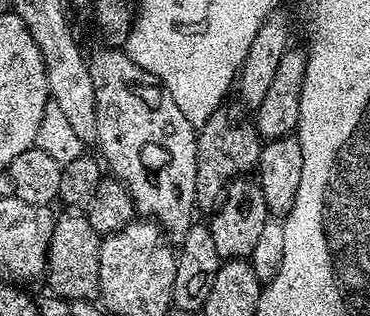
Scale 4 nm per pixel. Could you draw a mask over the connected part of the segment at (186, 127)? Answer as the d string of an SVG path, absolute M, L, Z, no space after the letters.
M115 46L107 47L111 48L103 48L89 56L93 90L97 98L98 155L109 172L111 167L110 175L127 187L140 217L154 220L168 237L182 238L191 229L191 215L197 212L195 187L199 142L196 125L185 118L181 106L177 106L175 97L169 94L166 83L156 73L137 66L137 62L133 62L126 51Z

